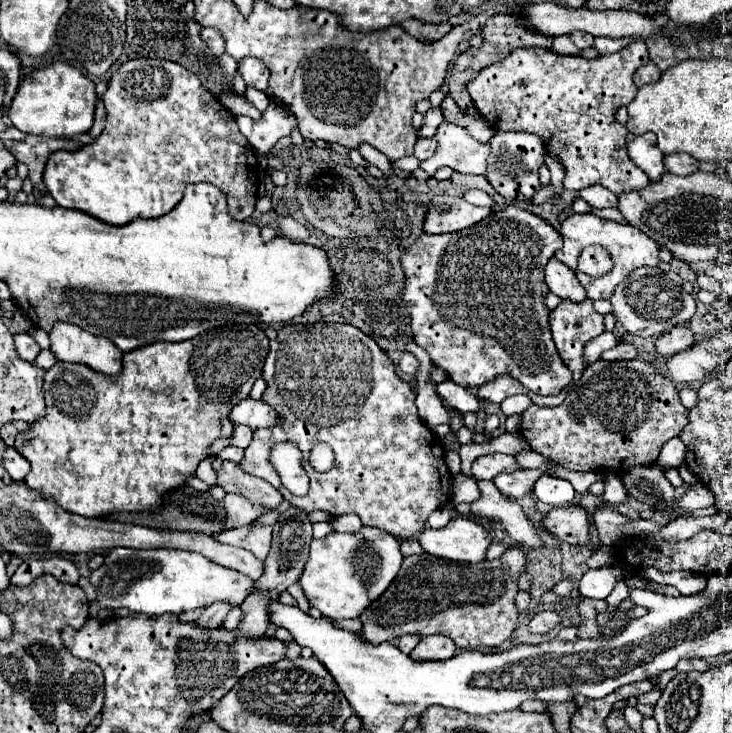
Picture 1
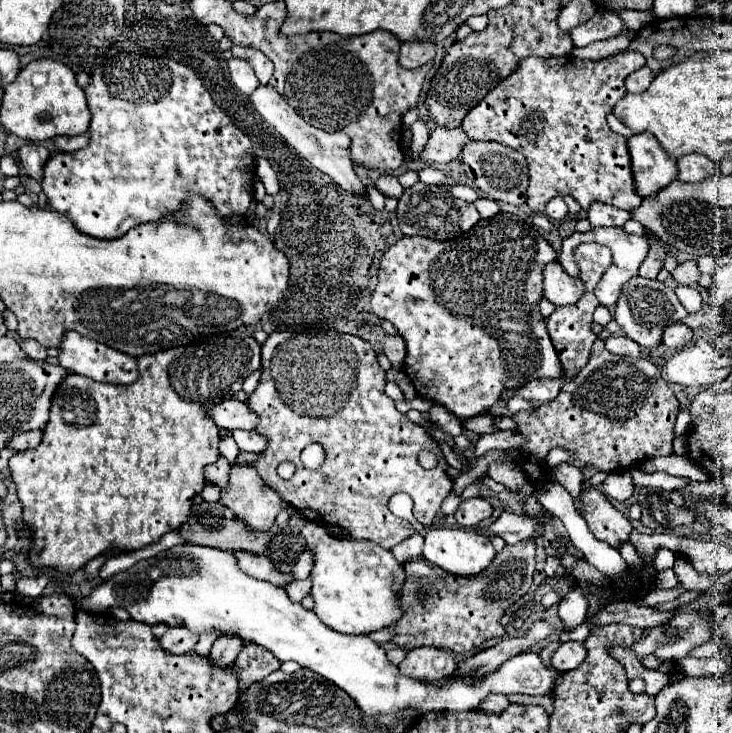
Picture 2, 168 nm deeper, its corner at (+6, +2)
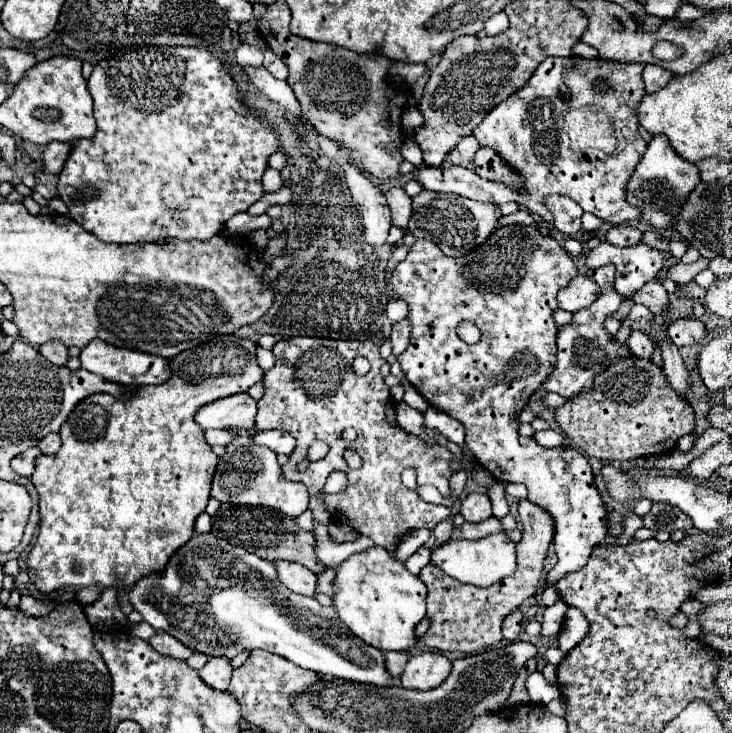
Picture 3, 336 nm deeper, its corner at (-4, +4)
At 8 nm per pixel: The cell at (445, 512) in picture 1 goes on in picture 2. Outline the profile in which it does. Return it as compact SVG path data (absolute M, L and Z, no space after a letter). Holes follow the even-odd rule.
M395 494L390 499L388 507L395 516L408 520L412 524L415 533L423 532L424 526L422 526L422 524L420 524L417 520L413 518L413 501L410 496L408 496L408 494Z

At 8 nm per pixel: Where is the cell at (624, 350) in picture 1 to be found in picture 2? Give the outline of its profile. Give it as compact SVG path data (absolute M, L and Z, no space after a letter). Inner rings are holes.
M610 336L606 340L606 348L612 354L620 354L620 356L630 356L630 358L640 356L640 346L636 342L632 342L628 336Z

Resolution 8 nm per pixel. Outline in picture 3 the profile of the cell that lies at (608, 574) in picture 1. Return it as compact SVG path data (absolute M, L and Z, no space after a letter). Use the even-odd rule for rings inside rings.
M570 606L566 612L566 622L558 634L558 648L562 652L570 652L586 634L588 634L590 622L582 614L582 610Z

